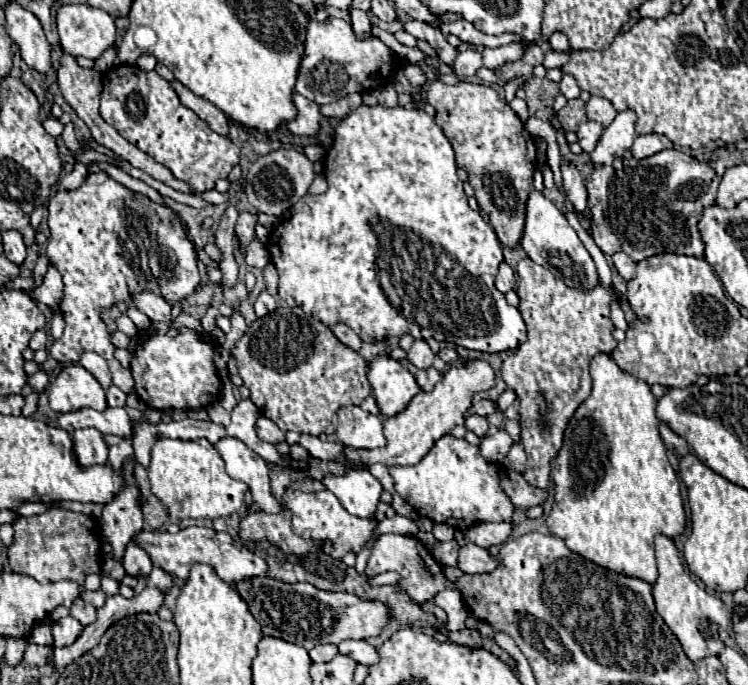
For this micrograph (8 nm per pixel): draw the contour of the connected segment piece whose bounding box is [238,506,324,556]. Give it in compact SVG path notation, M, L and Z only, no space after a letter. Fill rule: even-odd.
M282 506L282 512L278 512L278 514L266 514L266 512L248 514L240 522L238 536L246 544L252 544L258 540L268 540L282 552L296 554L296 556L322 550L322 546L324 546L322 540L306 540L302 536L296 536L290 528L290 520L292 520L292 512L286 506Z

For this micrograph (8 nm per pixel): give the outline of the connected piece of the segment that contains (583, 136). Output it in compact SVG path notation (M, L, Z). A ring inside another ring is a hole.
M582 122L580 124L580 128L578 128L578 144L582 146L582 150L584 152L592 152L594 150L594 146L596 146L596 142L600 140L600 136L602 136L602 132L604 132L604 128L598 124L598 122Z

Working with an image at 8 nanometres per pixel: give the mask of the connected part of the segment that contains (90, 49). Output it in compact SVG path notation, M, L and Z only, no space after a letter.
M62 4L58 8L58 36L60 36L60 46L66 54L70 56L84 56L96 60L106 48L110 48L116 40L116 26L114 18L90 4Z

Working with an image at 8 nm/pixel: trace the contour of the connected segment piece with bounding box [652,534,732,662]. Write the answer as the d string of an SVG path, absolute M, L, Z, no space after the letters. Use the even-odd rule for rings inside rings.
M658 534L654 538L656 546L656 560L658 560L658 580L652 584L652 594L656 600L656 610L668 624L668 628L676 634L680 640L686 656L692 662L698 662L706 656L718 656L724 650L724 642L720 638L720 628L724 624L730 624L732 612L726 610L724 602L706 592L682 566L680 552L672 538Z

